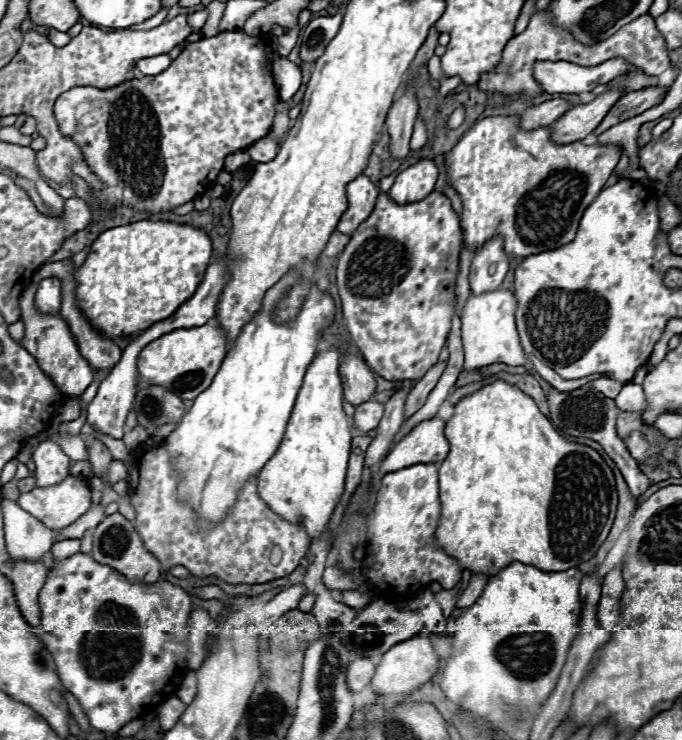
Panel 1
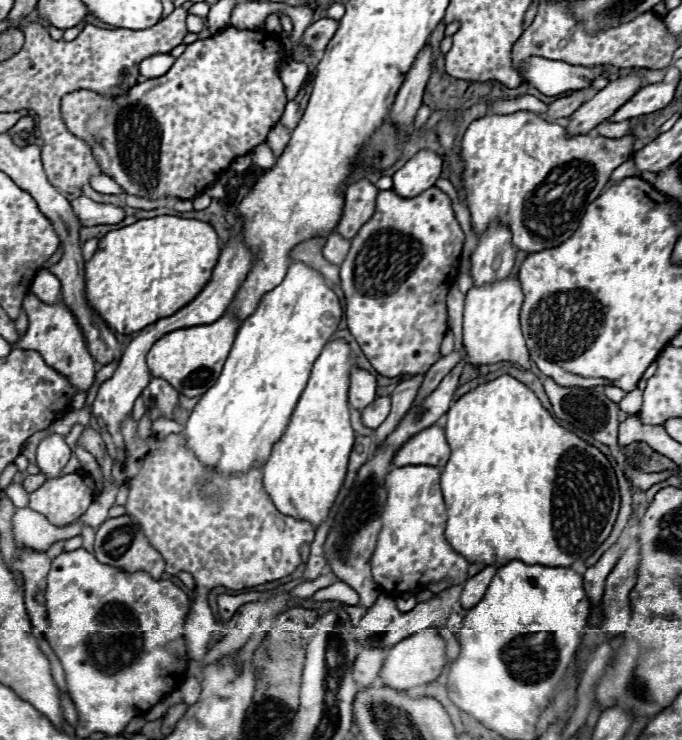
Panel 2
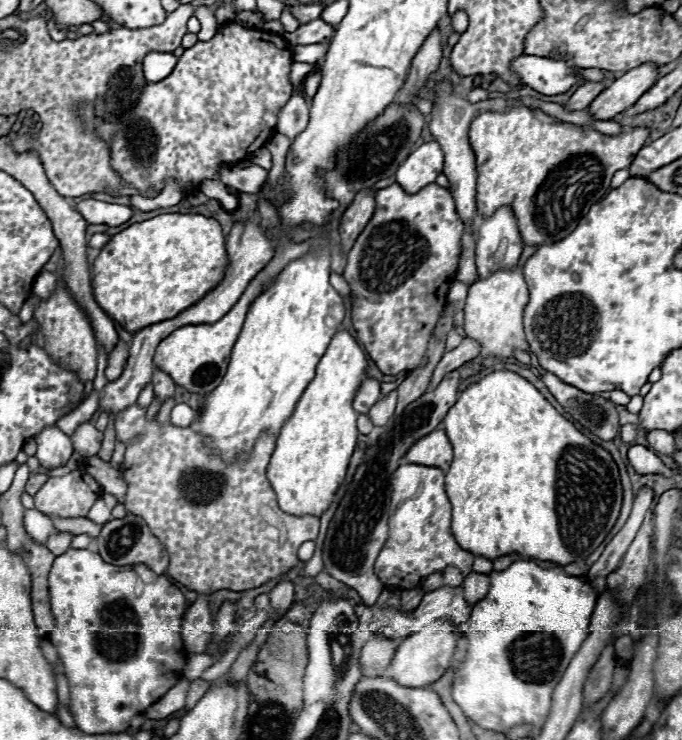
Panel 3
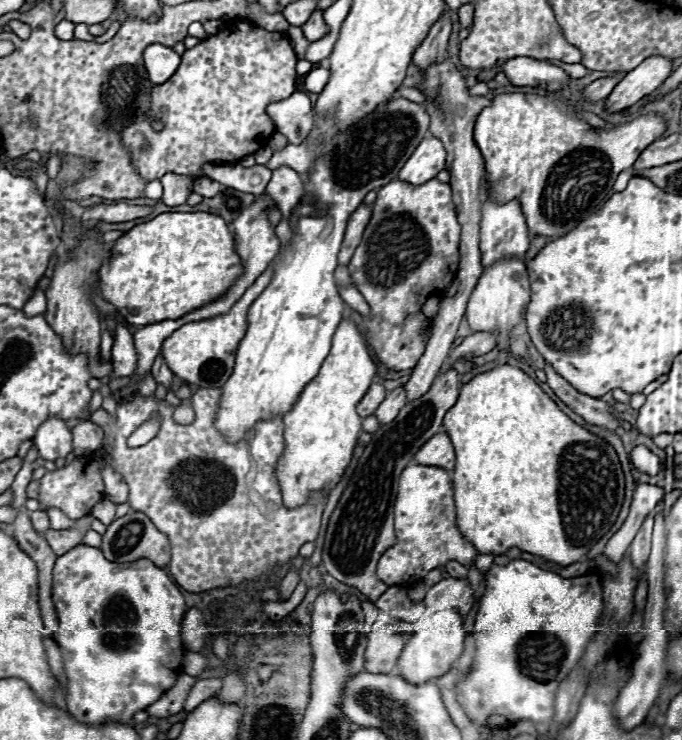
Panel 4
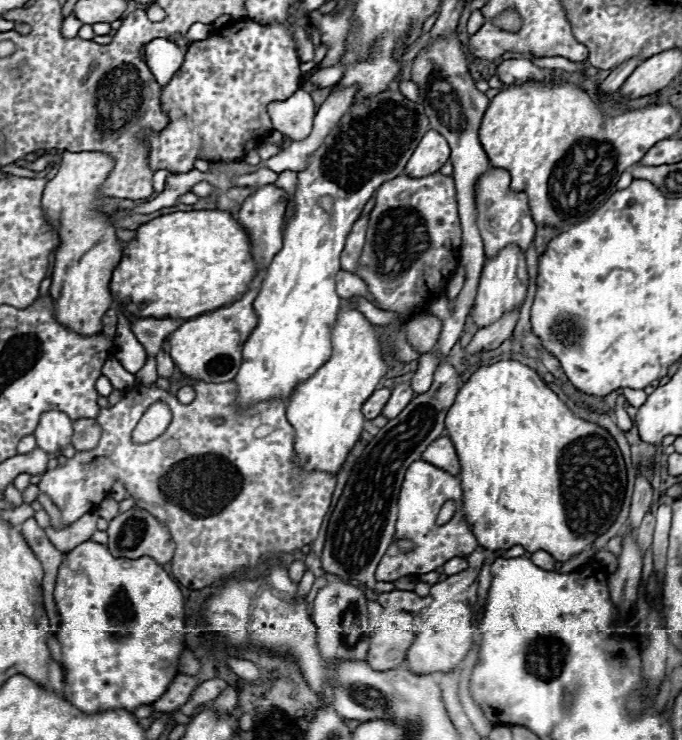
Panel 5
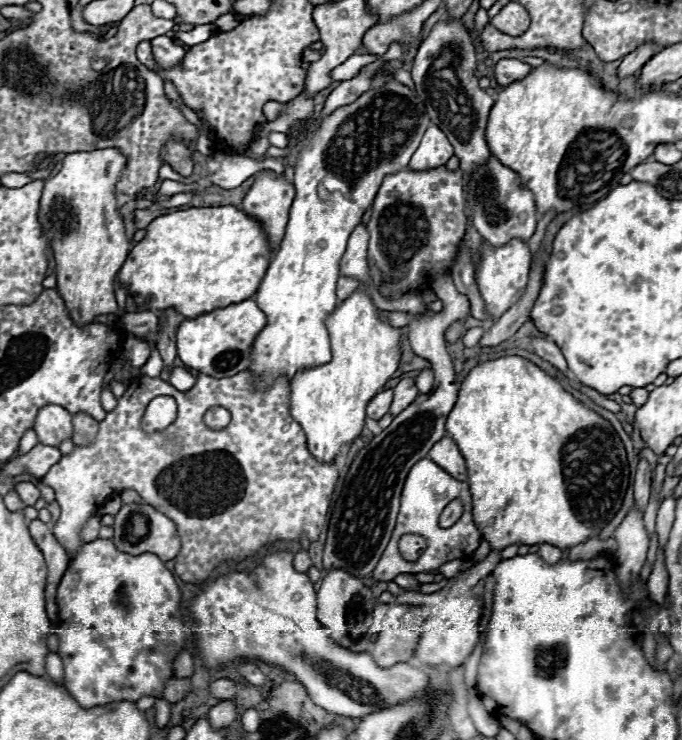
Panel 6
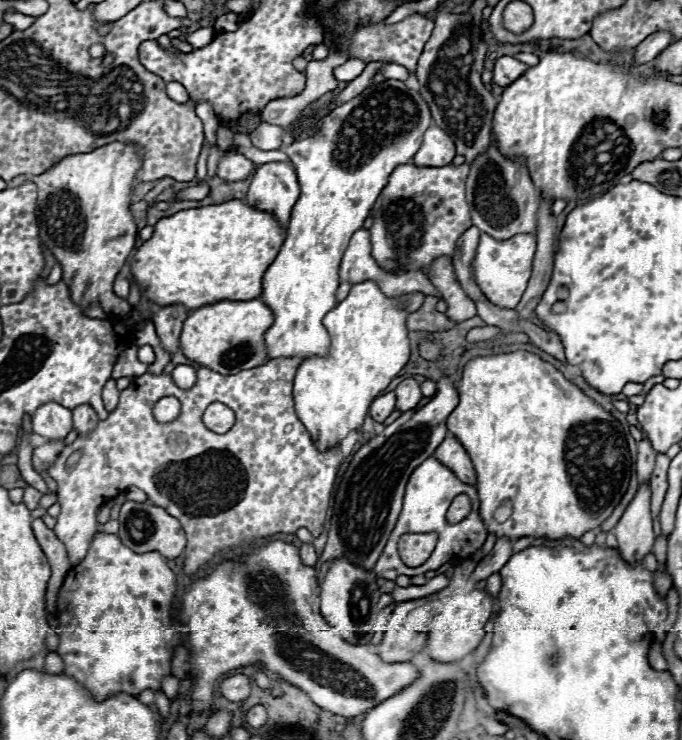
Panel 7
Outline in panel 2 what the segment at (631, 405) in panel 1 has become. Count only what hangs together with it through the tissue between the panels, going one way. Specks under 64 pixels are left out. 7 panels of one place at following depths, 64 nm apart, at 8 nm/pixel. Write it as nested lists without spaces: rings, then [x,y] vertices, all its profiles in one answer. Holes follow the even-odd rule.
[[[634,388],[634,390],[626,392],[624,398],[618,402],[618,406],[628,414],[638,414],[638,410],[642,408],[642,390]]]

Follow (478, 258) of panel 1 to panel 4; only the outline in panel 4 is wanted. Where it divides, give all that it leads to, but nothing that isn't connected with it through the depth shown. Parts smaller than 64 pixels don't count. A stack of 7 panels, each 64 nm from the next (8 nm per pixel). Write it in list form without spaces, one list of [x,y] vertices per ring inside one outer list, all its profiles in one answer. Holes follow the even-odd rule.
[[[510,200],[506,204],[482,204],[482,220],[480,220],[480,262],[482,268],[492,266],[502,258],[522,258],[530,246],[526,220],[520,210],[518,200]]]

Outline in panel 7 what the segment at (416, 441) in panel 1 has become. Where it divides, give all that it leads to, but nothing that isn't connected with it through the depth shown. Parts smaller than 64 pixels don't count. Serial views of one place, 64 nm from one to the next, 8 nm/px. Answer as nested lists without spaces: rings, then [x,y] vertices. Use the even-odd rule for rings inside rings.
[[[446,438],[436,450],[434,450],[434,458],[440,460],[444,466],[448,466],[458,480],[466,482],[466,484],[476,484],[476,474],[472,468],[472,462],[466,454],[466,450],[462,448],[462,444],[456,438]]]

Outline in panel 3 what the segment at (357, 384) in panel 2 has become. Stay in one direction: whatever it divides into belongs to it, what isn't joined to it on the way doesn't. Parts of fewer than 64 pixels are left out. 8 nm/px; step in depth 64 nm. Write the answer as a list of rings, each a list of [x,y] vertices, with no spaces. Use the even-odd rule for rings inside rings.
[[[366,376],[362,380],[356,396],[354,396],[354,404],[352,406],[354,406],[354,410],[358,414],[366,414],[378,400],[380,400],[380,382],[370,378],[370,376]]]

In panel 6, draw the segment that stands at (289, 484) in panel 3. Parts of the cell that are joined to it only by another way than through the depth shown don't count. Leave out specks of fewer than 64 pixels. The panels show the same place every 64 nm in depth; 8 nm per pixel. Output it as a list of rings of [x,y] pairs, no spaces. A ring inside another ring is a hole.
[[[362,290],[346,298],[328,316],[326,326],[332,340],[332,360],[294,376],[290,384],[290,416],[302,426],[308,452],[318,462],[332,464],[338,460],[342,446],[360,436],[366,404],[398,368],[402,332],[378,320],[378,308]]]

